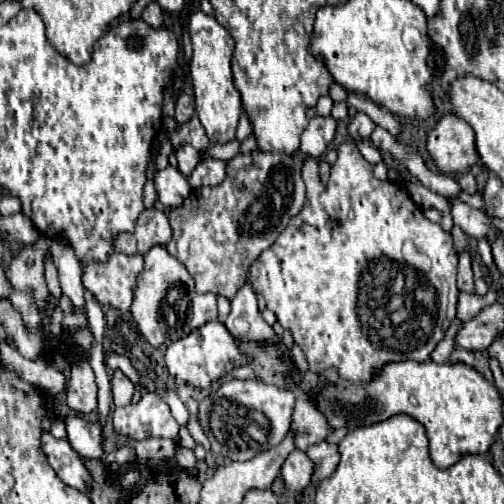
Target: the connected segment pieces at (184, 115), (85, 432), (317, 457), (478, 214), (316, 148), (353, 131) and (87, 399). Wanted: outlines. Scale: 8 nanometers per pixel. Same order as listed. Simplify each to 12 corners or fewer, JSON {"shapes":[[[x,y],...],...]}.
{"shapes":[[[181,93],[175,105],[175,121],[187,123],[195,113],[191,95]],[[67,417],[67,437],[83,459],[101,459],[99,421]],[[327,441],[309,445],[317,465],[313,483],[329,477],[339,465],[339,447]],[[449,197],[451,215],[469,237],[487,237],[497,231],[483,211]],[[313,117],[301,135],[301,153],[325,155],[337,123]],[[357,113],[349,123],[349,135],[365,141],[377,125]],[[85,359],[73,363],[67,403],[79,413],[97,407],[97,385]]]}

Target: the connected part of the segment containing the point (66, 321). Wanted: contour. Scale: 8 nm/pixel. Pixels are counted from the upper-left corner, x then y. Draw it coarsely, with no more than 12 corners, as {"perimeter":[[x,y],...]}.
{"perimeter":[[61,297],[63,329],[85,323],[85,317],[73,313],[73,307]]}

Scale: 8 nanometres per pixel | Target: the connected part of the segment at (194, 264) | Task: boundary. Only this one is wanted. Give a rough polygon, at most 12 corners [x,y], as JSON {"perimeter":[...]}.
{"perimeter":[[237,155],[167,251],[231,301],[303,209],[301,163]]}

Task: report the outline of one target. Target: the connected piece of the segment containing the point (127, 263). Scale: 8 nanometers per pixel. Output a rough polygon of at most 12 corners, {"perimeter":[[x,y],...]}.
{"perimeter":[[141,255],[89,261],[83,285],[99,303],[129,311]]}

